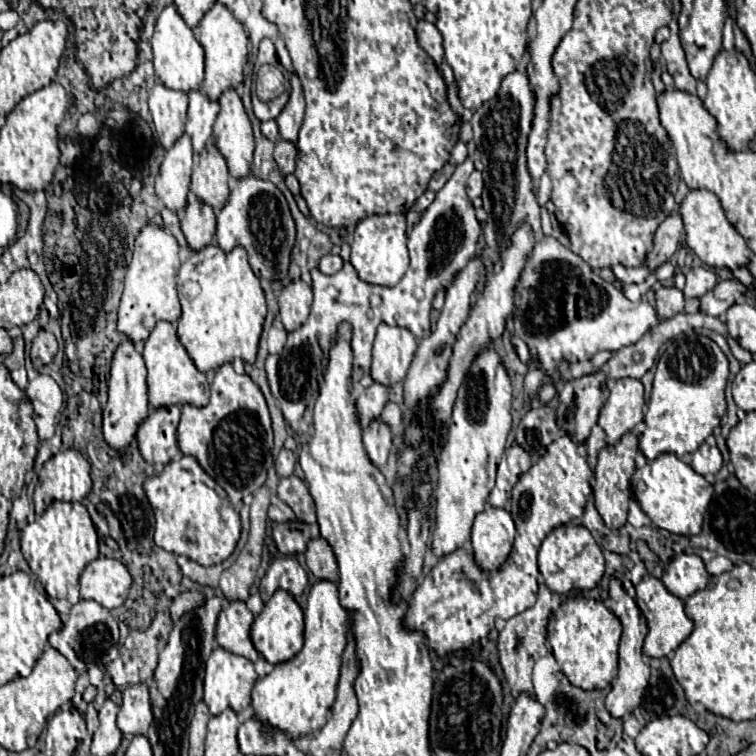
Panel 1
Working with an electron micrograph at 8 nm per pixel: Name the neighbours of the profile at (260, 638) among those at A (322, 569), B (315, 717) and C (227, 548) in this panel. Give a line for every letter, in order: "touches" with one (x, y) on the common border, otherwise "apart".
A: apart
B: touches (303, 638)
C: apart

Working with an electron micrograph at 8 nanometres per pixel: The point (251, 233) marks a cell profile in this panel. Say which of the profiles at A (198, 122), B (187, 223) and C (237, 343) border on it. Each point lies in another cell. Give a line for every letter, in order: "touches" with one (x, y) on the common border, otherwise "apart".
A: apart
B: touches (216, 227)
C: touches (246, 254)

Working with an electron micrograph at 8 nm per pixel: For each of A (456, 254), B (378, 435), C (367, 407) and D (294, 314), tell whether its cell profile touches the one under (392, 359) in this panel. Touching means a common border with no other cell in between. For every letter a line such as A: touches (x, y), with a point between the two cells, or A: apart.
A: touches (375, 334)
B: apart
C: touches (381, 383)
D: apart

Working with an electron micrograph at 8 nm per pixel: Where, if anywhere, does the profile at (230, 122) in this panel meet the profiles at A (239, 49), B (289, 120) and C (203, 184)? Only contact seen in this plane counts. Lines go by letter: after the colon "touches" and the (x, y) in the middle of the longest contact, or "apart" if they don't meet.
A: touches (227, 90)
B: apart
C: touches (223, 159)

